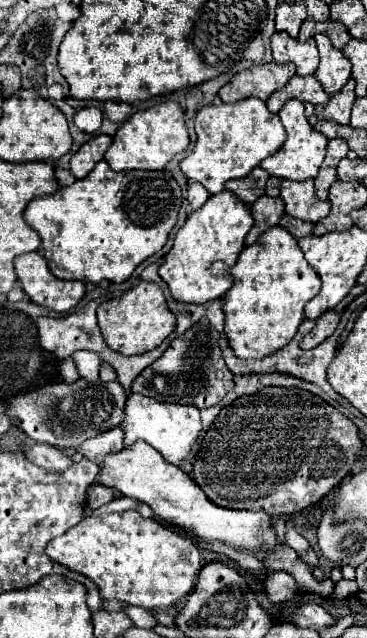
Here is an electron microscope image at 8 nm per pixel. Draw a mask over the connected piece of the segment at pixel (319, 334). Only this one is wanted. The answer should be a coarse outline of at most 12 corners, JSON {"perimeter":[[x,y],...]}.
{"perimeter":[[334,310],[316,320],[312,332],[300,340],[308,350],[324,342],[336,330],[338,316]]}

